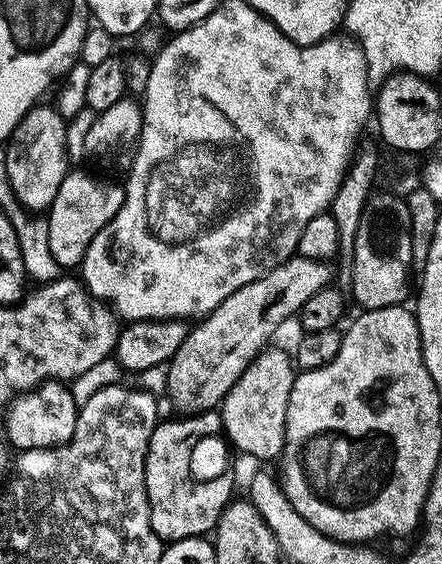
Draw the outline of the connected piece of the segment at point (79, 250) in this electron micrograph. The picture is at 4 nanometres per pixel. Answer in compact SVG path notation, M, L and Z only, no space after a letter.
M67 172L64 183L60 183L60 191L56 191L56 199L52 199L50 208L45 214L48 227L48 247L57 256L59 270L74 271L79 268L96 235L120 211L126 198L126 190L117 180L101 181L90 173Z

